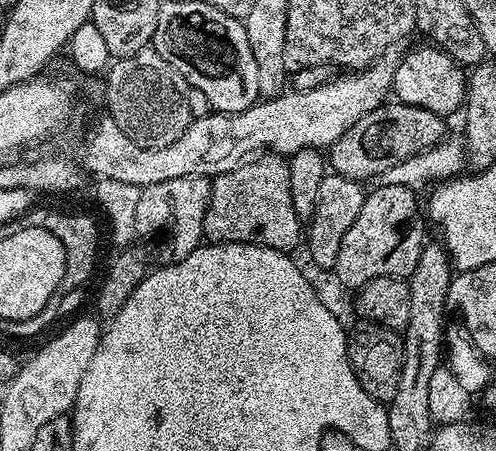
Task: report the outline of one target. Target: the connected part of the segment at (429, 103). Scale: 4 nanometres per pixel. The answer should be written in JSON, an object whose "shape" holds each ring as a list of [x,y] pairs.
{"shape":[[[426,46],[427,48],[415,48],[412,52],[407,52],[402,57],[398,57],[395,66],[395,77],[391,83],[393,96],[400,104],[408,104],[409,106],[421,106],[425,110],[429,110],[433,114],[444,118],[450,117],[450,112],[455,112],[464,107],[467,98],[467,81],[468,73],[447,53],[434,46]]]}

